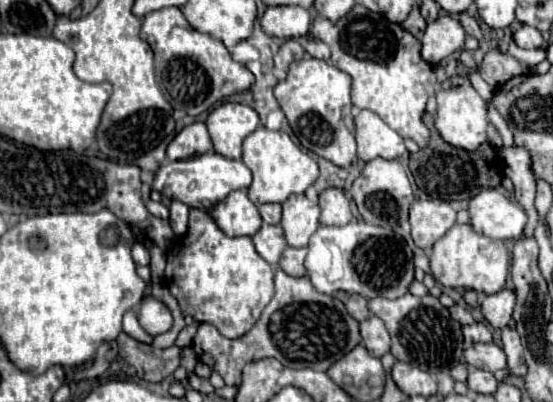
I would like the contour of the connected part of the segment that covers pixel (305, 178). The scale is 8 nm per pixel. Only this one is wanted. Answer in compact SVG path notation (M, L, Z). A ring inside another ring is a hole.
M262 125L244 139L242 159L254 177L248 187L248 197L254 203L284 203L288 195L304 193L318 177L316 161L302 153L286 131L270 131Z

